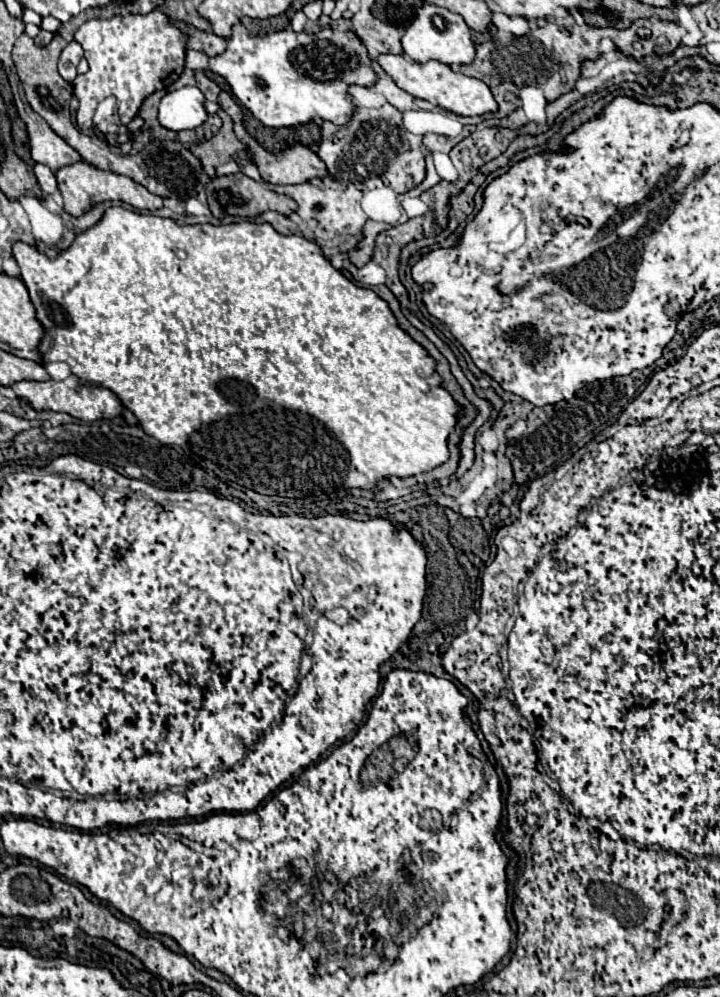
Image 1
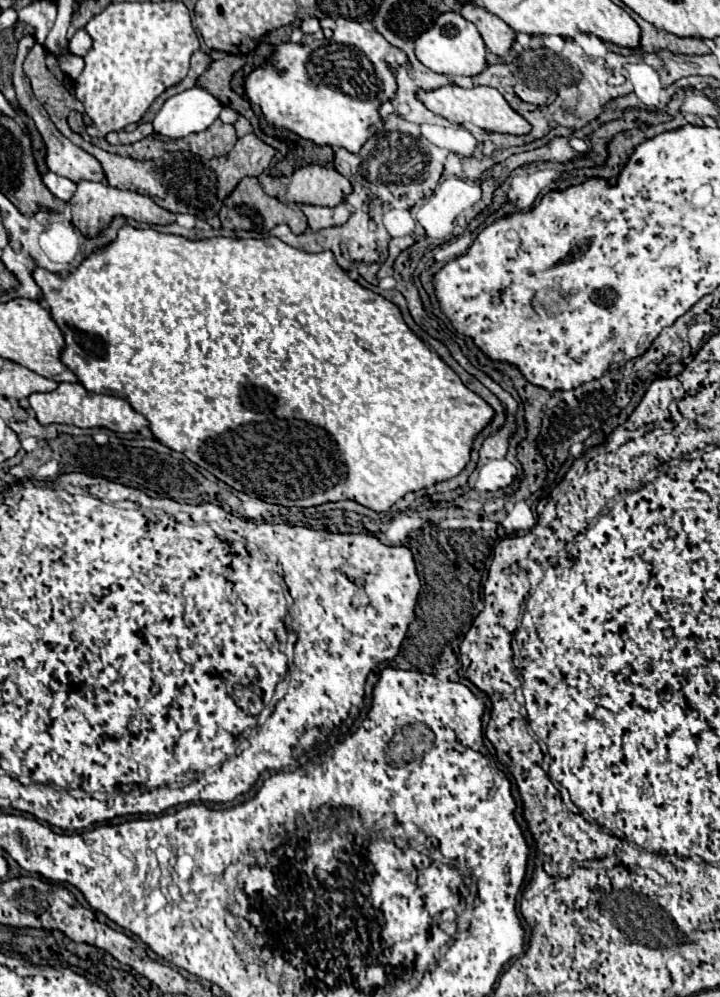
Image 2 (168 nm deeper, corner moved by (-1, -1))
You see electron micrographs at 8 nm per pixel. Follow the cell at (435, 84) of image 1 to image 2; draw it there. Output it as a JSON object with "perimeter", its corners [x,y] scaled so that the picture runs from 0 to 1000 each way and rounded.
{"perimeter":[[[617,85],[608,89],[581,89],[578,97],[606,115],[614,115],[617,119],[628,121],[628,123],[656,123],[672,131],[694,131],[694,133],[711,133],[711,135],[725,135],[725,133],[736,133],[736,125],[728,121],[728,117],[722,117],[706,103],[703,99],[683,87],[669,87],[669,85],[658,85],[653,89],[636,87],[636,85]]]}

